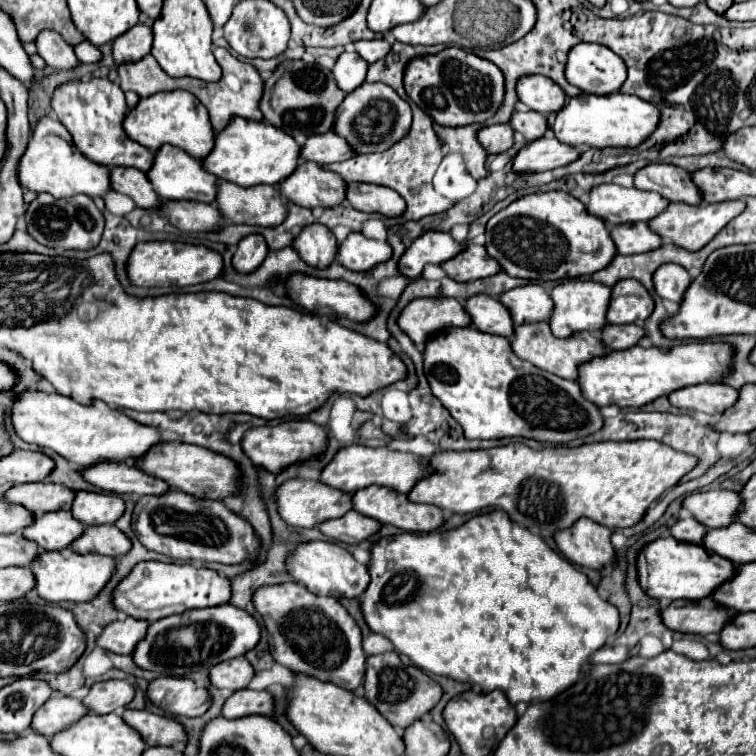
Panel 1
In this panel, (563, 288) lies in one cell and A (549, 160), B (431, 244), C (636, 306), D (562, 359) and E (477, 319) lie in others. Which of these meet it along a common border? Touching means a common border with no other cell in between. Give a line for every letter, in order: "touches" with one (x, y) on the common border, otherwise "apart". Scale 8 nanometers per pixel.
A: apart
B: apart
C: touches (608, 305)
D: touches (567, 336)
E: apart

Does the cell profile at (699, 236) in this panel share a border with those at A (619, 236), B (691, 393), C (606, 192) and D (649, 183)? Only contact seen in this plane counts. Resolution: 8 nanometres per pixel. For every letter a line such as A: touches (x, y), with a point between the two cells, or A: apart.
A: touches (655, 232)
B: apart
C: touches (658, 213)
D: touches (684, 203)

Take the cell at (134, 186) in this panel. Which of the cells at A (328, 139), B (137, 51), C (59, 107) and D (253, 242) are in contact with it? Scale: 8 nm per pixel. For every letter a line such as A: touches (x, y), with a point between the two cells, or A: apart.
A: apart
B: apart
C: touches (128, 167)
D: apart

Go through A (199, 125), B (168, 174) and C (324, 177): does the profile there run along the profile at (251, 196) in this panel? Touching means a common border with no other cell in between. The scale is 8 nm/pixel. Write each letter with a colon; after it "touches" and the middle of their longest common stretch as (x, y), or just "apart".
A: apart
B: touches (215, 191)
C: touches (279, 193)

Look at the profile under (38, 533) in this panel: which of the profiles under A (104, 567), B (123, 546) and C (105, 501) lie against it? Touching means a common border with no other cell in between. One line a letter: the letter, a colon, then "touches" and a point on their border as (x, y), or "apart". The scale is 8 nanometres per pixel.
A: touches (53, 550)
B: touches (76, 537)
C: touches (76, 519)

